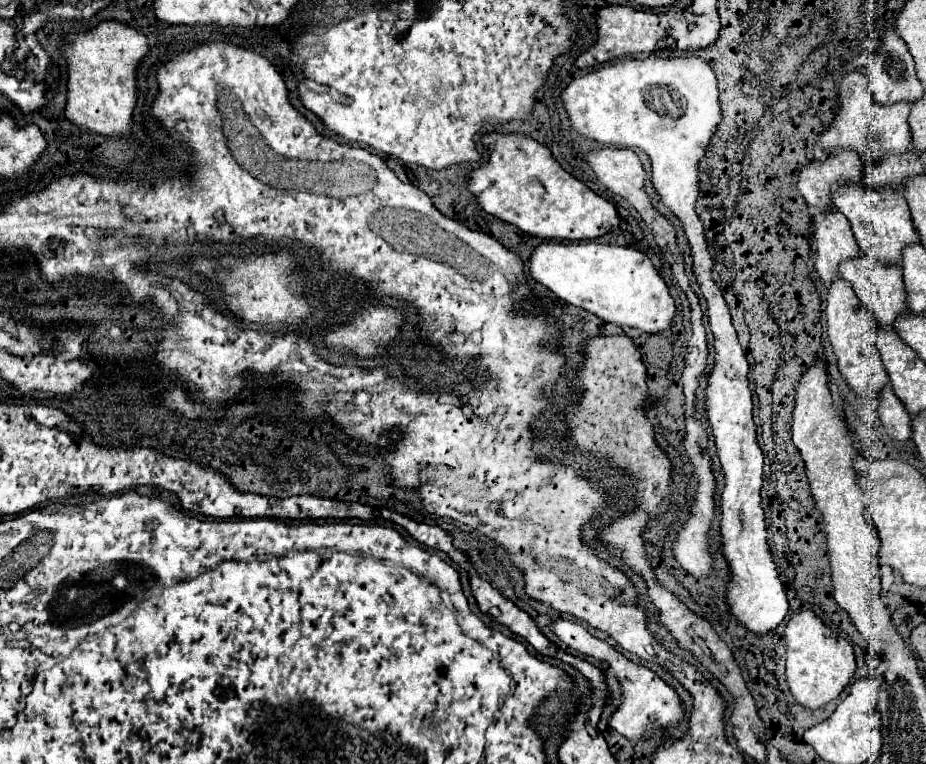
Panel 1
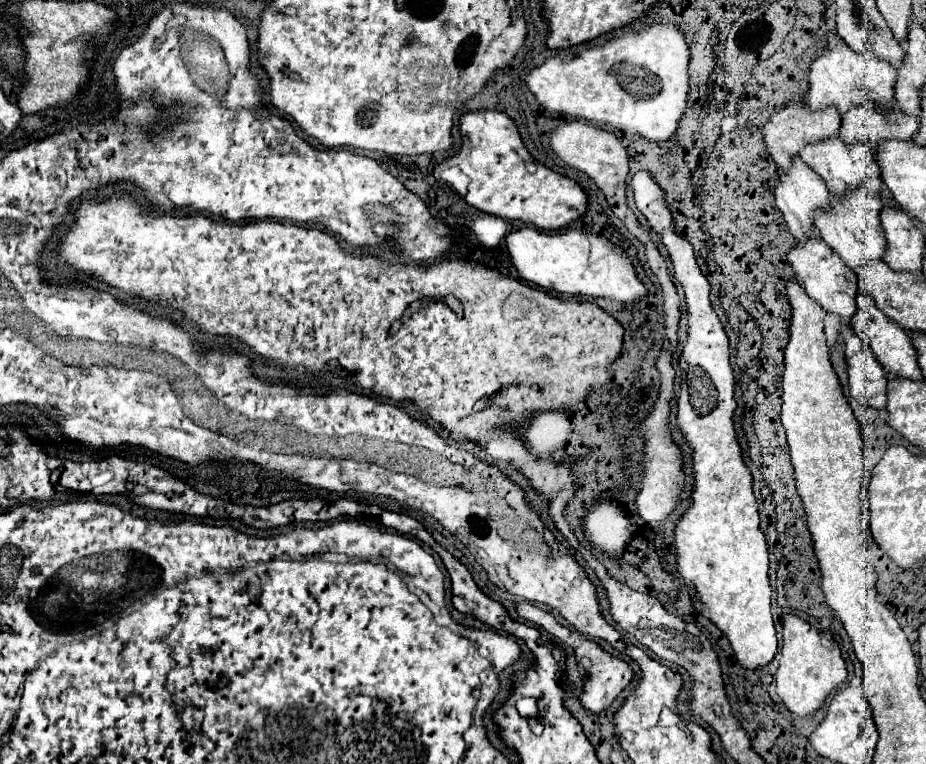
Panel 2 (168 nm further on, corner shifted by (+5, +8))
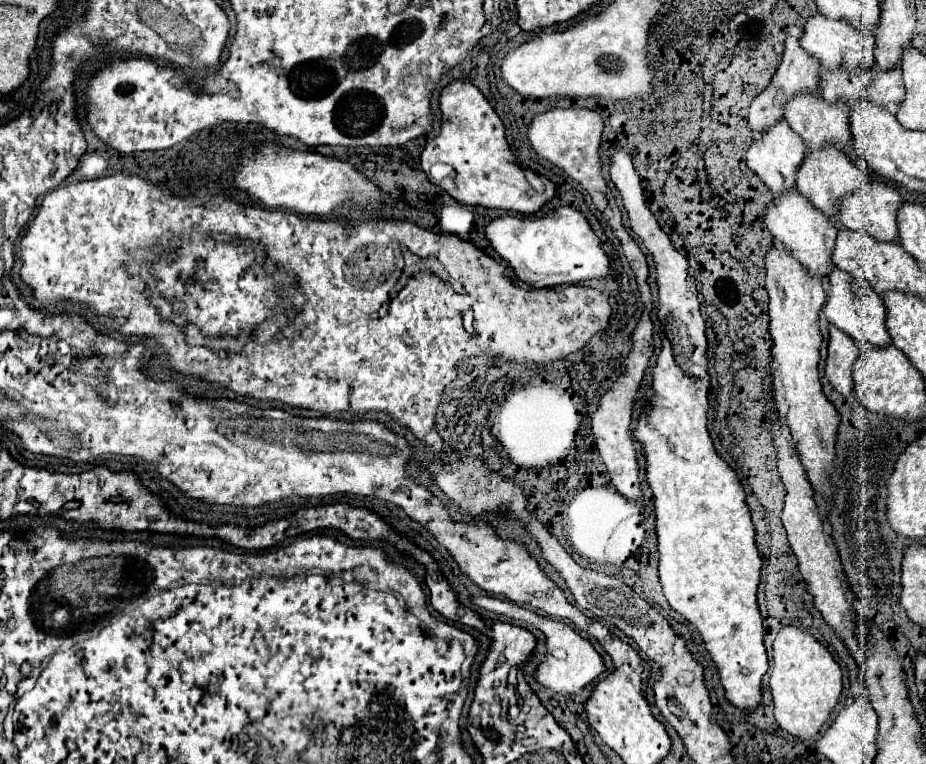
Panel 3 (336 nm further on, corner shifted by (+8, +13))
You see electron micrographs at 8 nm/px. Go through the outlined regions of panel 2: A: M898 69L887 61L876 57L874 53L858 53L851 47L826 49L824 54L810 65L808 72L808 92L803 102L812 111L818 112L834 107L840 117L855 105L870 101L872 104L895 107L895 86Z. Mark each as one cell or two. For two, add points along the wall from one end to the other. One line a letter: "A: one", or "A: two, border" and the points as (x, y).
A: one

